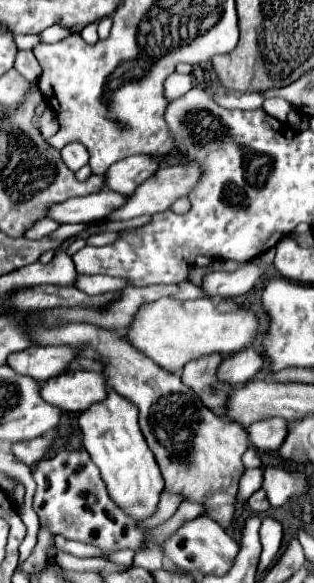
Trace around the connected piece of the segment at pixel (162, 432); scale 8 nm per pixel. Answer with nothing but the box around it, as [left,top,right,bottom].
[31,323,249,527]

